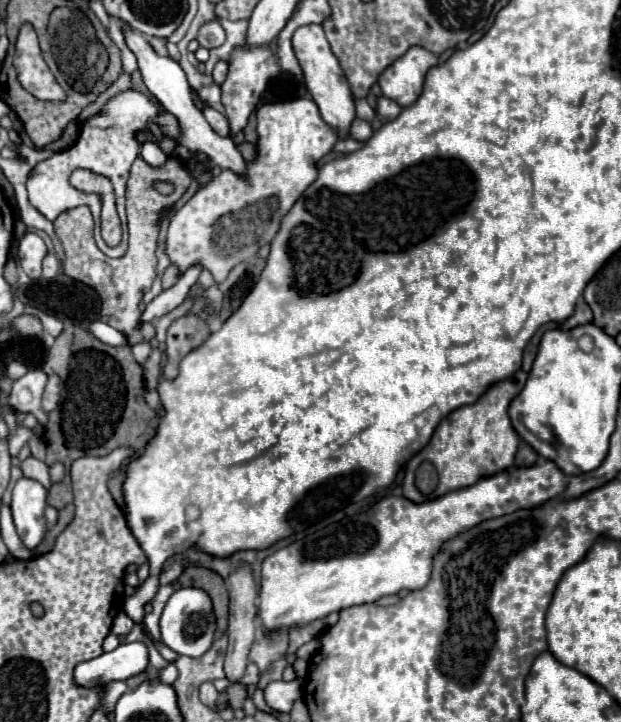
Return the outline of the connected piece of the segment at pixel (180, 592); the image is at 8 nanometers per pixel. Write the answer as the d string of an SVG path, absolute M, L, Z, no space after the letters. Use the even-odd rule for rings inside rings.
M196 586L178 588L164 606L160 618L160 632L162 632L162 642L168 648L172 648L176 654L184 654L190 658L200 658L202 654L206 654L212 648L214 634L216 634L216 616L208 592Z

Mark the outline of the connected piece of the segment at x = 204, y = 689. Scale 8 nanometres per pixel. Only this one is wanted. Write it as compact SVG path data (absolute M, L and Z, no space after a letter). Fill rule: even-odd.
M204 682L202 686L200 686L200 700L206 704L206 706L216 706L216 702L218 702L218 698L220 698L220 692L214 688L214 684L212 682Z

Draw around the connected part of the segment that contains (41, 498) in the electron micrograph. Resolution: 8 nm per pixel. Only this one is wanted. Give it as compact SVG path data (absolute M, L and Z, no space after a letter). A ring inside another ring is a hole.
M20 478L12 490L12 516L18 536L28 548L36 548L46 534L46 488L30 478Z

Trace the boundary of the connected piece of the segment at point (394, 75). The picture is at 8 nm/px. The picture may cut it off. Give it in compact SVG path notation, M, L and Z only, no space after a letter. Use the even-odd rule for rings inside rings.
M412 46L402 58L398 58L388 70L384 70L378 78L382 94L402 108L416 102L420 96L426 72L438 64L438 58L424 50L422 46Z

